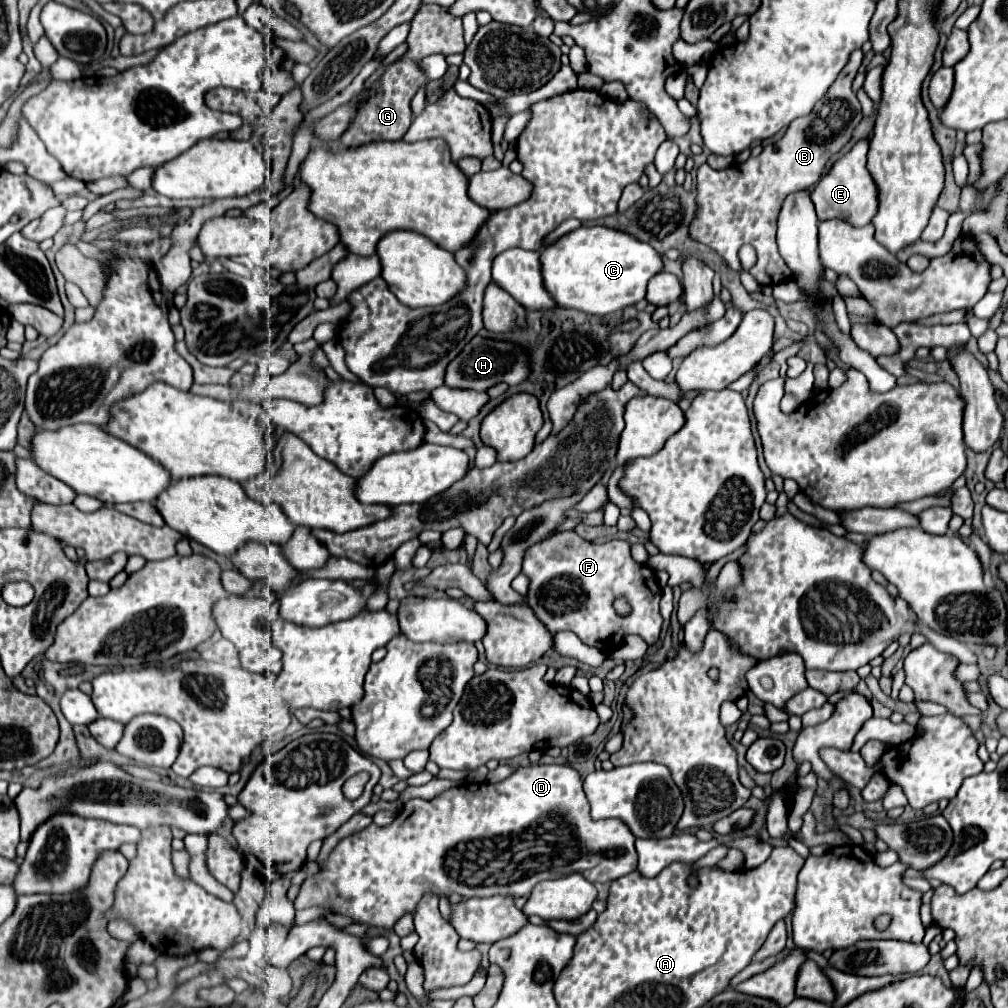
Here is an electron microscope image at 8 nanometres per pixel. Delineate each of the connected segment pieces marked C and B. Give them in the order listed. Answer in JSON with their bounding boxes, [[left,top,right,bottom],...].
[[539,226,663,314],[689,50,863,286]]

